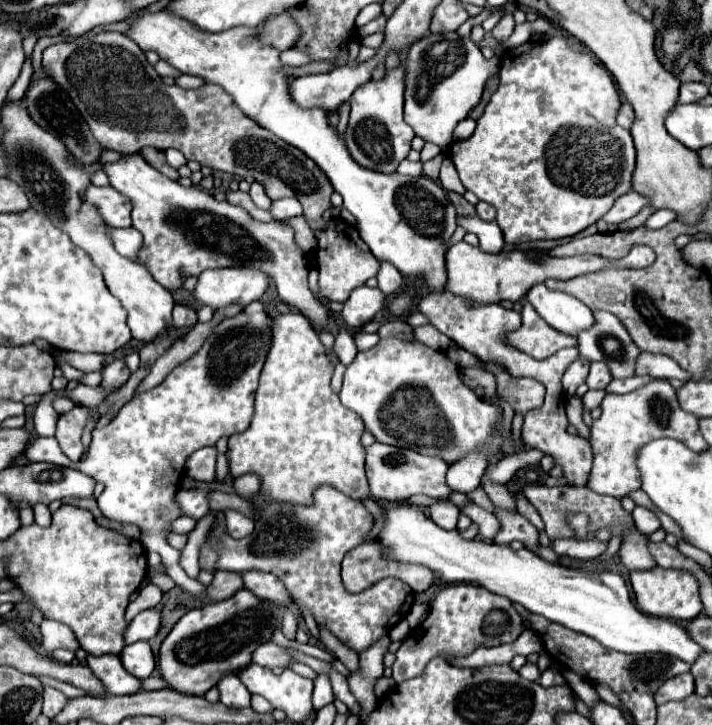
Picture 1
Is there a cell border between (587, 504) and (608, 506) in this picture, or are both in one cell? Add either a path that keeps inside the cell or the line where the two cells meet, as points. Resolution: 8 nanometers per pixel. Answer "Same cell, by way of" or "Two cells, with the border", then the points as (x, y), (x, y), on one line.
Same cell, by way of (598, 506)

